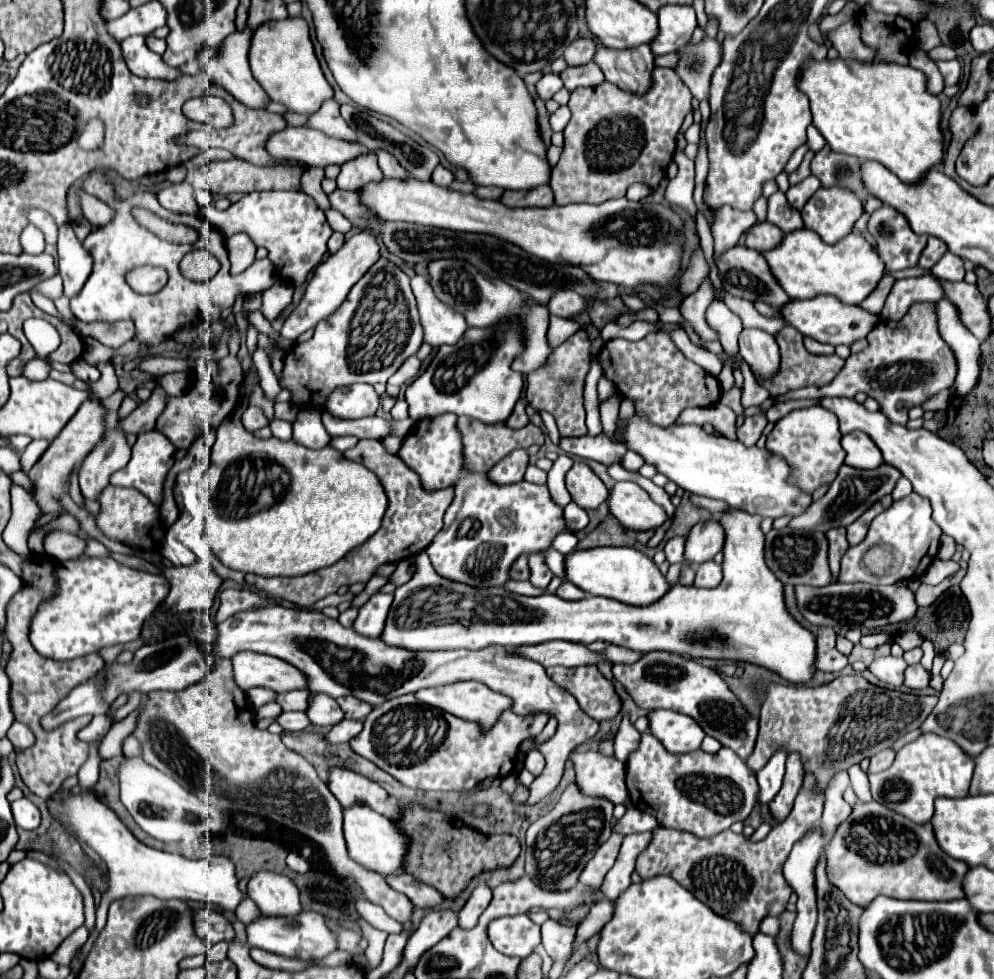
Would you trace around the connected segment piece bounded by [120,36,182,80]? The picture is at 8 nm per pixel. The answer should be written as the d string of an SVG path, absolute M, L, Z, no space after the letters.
M130 36L122 44L122 56L132 74L142 78L162 78L162 80L176 80L182 72L178 68L170 68L164 64L162 56L152 54L148 50L144 36Z

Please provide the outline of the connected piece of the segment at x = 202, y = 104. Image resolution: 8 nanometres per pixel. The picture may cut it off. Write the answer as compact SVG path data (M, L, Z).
M200 96L188 100L184 104L184 114L192 120L210 124L212 128L228 128L234 122L228 102L218 96Z

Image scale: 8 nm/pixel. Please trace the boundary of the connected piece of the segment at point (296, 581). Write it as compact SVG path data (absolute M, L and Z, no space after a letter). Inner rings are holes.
M360 440L354 448L346 450L344 456L370 468L380 478L380 482L388 494L390 504L384 514L380 530L370 540L366 540L362 546L348 552L342 560L338 560L330 568L320 568L316 572L308 572L308 574L296 576L296 578L264 578L258 574L246 574L246 582L250 586L256 586L272 596L290 600L300 606L312 606L320 598L338 592L338 588L344 584L350 586L356 582L368 582L382 564L400 562L404 558L414 558L414 554L428 548L432 538L440 532L442 516L454 496L452 488L442 488L442 490L432 490L432 492L424 490L420 476L416 472L412 472L408 466L404 466L404 462L400 462L398 456L388 454L378 440Z

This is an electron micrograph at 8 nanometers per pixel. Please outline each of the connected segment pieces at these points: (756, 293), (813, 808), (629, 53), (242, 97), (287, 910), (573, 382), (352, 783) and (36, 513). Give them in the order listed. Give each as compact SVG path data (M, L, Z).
M734 246L734 248L726 250L724 254L720 254L718 258L714 258L714 264L718 268L718 276L720 276L724 290L728 290L730 294L734 294L738 298L746 298L750 302L762 300L762 302L770 304L772 308L780 308L786 302L790 302L788 294L780 288L780 284L772 276L772 272L768 270L768 264L760 252L750 250L746 246Z
M806 774L788 818L784 822L778 822L772 832L760 842L750 842L742 834L734 834L732 830L724 830L722 834L716 834L712 838L696 838L688 832L656 826L652 830L648 848L642 850L636 858L636 872L642 878L654 878L660 874L672 876L712 912L726 920L738 922L744 932L754 936L766 916L780 916L786 910L792 888L782 876L782 864L786 862L792 846L822 816L824 792L816 790L816 776Z
M648 44L628 50L608 50L600 46L596 50L594 62L600 66L606 80L622 90L644 94L650 86L654 54L650 52Z
M246 28L244 32L234 32L230 34L220 50L208 50L208 48L202 48L198 52L206 72L210 74L210 78L220 84L222 88L226 88L236 100L244 102L246 106L250 108L264 108L264 104L268 102L268 96L264 94L262 86L252 78L252 72L250 72L250 66L248 66L248 48L250 48L250 38L252 38L252 30Z
M260 870L250 876L246 888L264 916L292 916L302 910L298 888L288 876Z
M576 332L572 338L568 338L564 344L560 344L546 368L540 368L532 374L526 376L526 400L530 402L532 408L536 410L546 410L548 414L554 416L560 436L584 436L586 434L586 420L584 420L584 400L582 400L582 390L584 390L584 378L590 368L590 342L584 332Z
M338 766L330 768L328 788L344 808L356 802L356 804L370 806L372 810L384 814L386 818L394 818L394 820L400 818L402 804L396 798L386 796L386 790L382 790L382 786L368 780L366 776L356 774L354 770L338 768Z
M14 484L14 488L12 488L12 518L4 530L4 542L14 552L28 556L30 550L28 550L26 540L40 518L42 518L42 510L34 502L34 498L22 486Z

